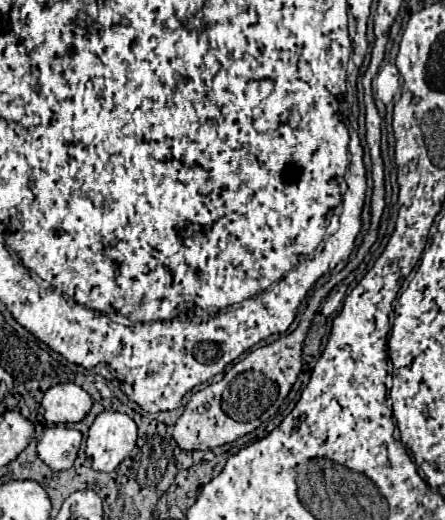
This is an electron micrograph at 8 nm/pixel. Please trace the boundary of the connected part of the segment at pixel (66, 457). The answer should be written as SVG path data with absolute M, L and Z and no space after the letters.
M58 424L44 430L38 440L38 458L52 470L68 470L74 466L82 434L76 428Z

